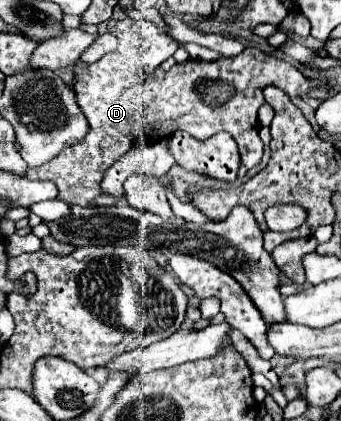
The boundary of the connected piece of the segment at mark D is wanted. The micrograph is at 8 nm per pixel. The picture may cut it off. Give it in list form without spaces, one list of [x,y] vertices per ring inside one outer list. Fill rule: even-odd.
[[[255,46],[245,48],[241,54],[237,54],[233,58],[219,58],[215,64],[191,60],[191,62],[185,62],[185,64],[175,64],[169,72],[163,72],[159,68],[153,74],[143,76],[143,78],[137,78],[131,84],[129,84],[129,74],[121,74],[119,68],[117,68],[117,60],[111,58],[111,56],[113,54],[103,56],[97,64],[91,64],[87,68],[87,72],[85,70],[81,72],[79,68],[75,70],[77,76],[79,76],[79,82],[77,82],[77,88],[75,88],[77,90],[77,104],[79,104],[81,112],[85,114],[85,118],[89,122],[87,136],[81,142],[65,148],[51,162],[47,162],[47,164],[43,164],[39,168],[29,168],[27,170],[27,176],[33,178],[33,180],[51,180],[51,182],[55,182],[57,188],[59,188],[59,200],[63,200],[67,204],[89,206],[101,194],[103,172],[111,164],[115,164],[117,158],[121,158],[131,148],[131,144],[133,144],[131,134],[137,134],[137,136],[141,136],[145,140],[155,140],[155,138],[167,138],[167,136],[171,136],[177,130],[185,130],[191,136],[195,136],[199,140],[205,140],[205,138],[209,138],[209,136],[213,136],[217,132],[229,132],[238,144],[239,154],[241,154],[243,164],[247,168],[253,168],[261,160],[261,156],[263,156],[263,142],[259,138],[259,120],[257,120],[257,110],[259,110],[261,104],[265,104],[263,88],[265,86],[277,86],[285,94],[297,94],[297,96],[301,96],[301,94],[307,94],[311,90],[311,86],[313,86],[289,62],[285,62],[281,58],[275,58],[275,56],[269,56],[269,54],[261,52]],[[149,110],[151,112],[159,112],[159,116],[153,118],[157,122],[153,122],[151,128],[145,122],[145,120],[149,120],[145,116]]]

